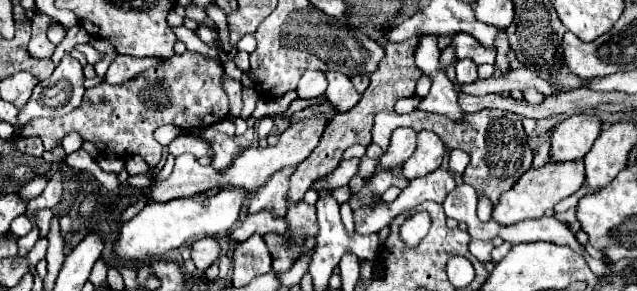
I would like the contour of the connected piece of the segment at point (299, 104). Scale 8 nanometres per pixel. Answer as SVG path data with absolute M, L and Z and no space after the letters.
M323 97L323 98L314 98L314 99L300 99L300 98L297 98L291 103L289 108L282 115L290 117L298 111L301 111L301 110L303 110L303 109L305 109L309 106L312 106L312 105L321 104L324 101L326 101L325 97Z

